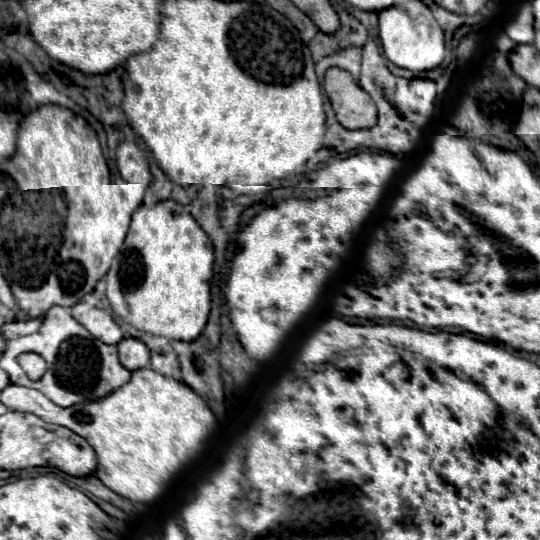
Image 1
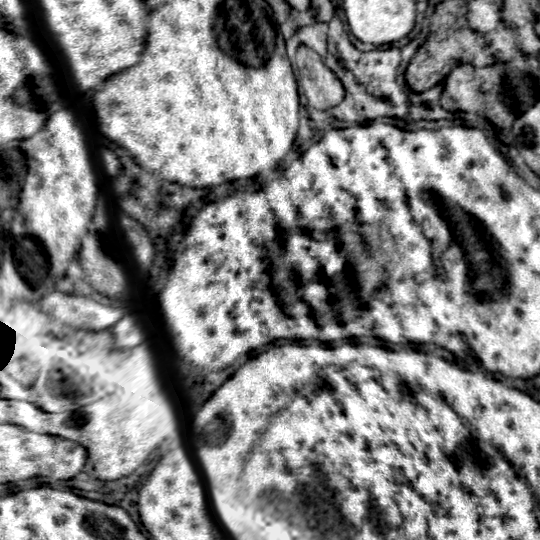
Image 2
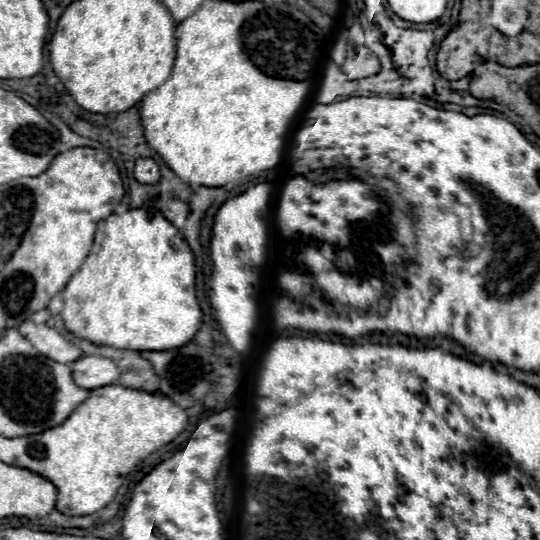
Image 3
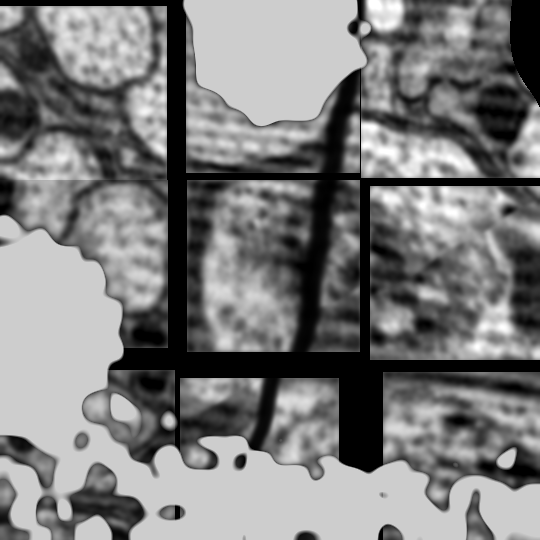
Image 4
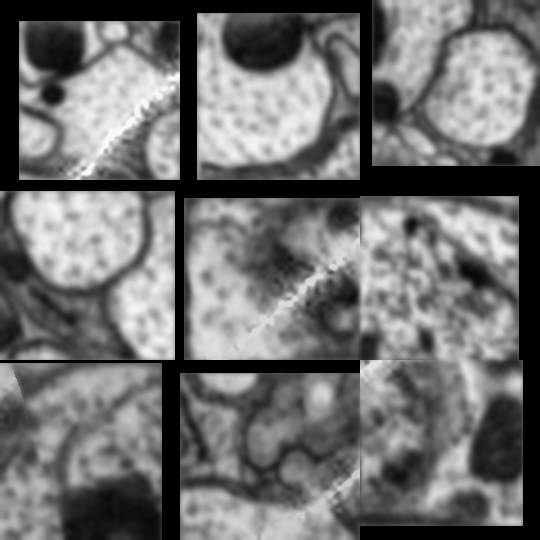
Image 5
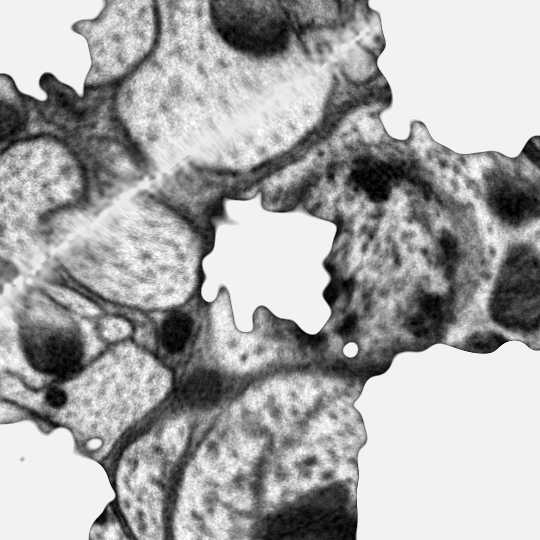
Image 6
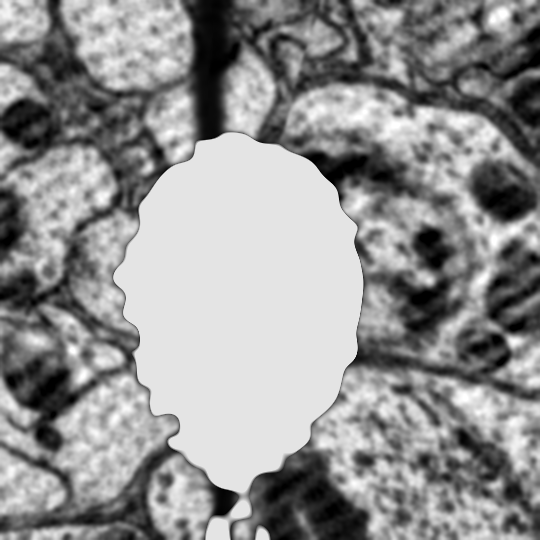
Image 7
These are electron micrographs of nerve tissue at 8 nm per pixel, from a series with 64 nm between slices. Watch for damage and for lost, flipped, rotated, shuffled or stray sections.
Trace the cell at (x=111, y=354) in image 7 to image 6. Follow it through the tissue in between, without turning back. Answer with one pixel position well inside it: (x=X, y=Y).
(x=114, y=328)

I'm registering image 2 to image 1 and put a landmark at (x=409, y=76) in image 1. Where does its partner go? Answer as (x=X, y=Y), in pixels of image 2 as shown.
(x=376, y=53)

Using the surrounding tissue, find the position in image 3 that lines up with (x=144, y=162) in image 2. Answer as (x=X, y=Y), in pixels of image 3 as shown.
(x=179, y=170)

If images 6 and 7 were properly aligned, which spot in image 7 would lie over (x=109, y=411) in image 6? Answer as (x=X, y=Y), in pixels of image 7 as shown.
(x=119, y=442)

